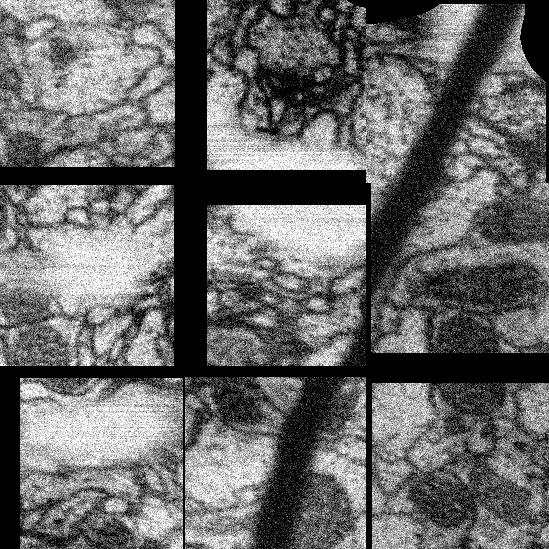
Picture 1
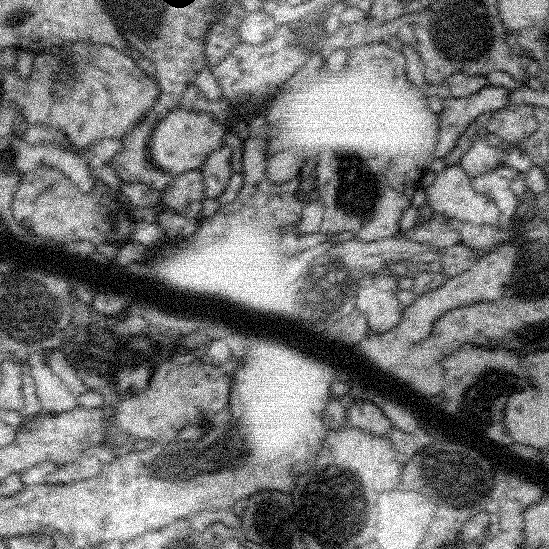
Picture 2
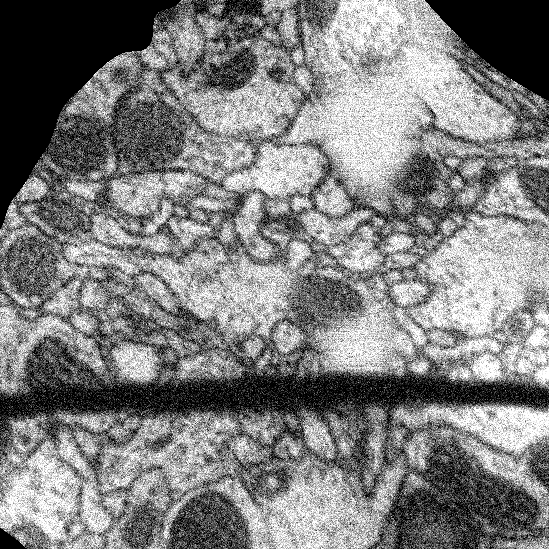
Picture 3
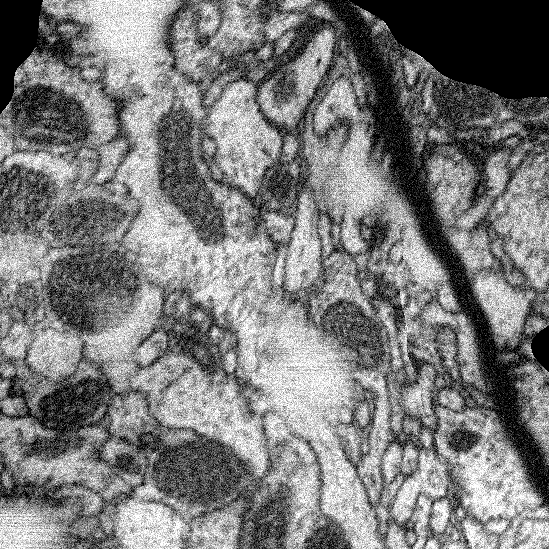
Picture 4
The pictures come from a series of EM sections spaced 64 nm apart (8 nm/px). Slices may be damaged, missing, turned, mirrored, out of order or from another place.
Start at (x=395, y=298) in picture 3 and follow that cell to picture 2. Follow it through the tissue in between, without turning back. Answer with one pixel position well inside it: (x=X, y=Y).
(x=309, y=219)

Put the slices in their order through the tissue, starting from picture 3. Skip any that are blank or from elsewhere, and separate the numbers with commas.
3, 1, 4, 2

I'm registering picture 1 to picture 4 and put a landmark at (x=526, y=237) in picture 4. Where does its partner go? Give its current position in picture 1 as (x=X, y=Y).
(x=109, y=74)

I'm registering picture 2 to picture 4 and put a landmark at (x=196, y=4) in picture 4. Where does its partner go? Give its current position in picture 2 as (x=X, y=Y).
(x=36, y=481)

